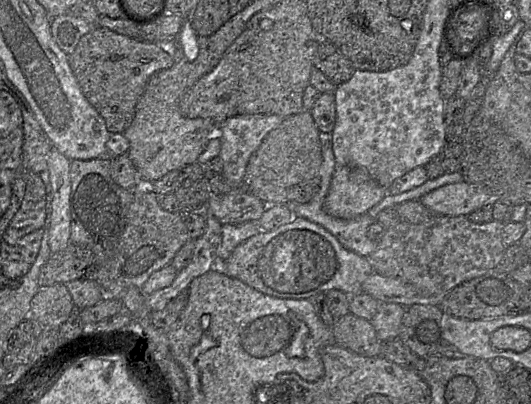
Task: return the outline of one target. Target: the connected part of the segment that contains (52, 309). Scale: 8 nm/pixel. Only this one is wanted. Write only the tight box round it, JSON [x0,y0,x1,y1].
[30,284,76,328]

